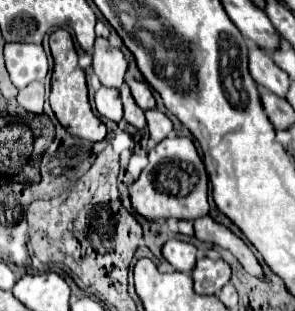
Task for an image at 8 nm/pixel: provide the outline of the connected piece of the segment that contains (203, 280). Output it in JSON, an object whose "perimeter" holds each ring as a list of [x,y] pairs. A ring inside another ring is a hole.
{"perimeter":[[[201,257],[197,259],[197,265],[193,269],[193,281],[195,281],[195,293],[199,295],[217,295],[223,285],[227,285],[231,279],[231,267],[223,259],[209,259]]]}

